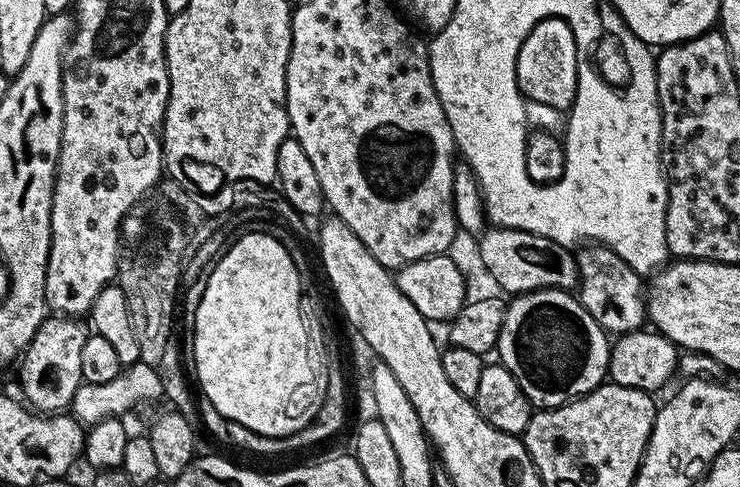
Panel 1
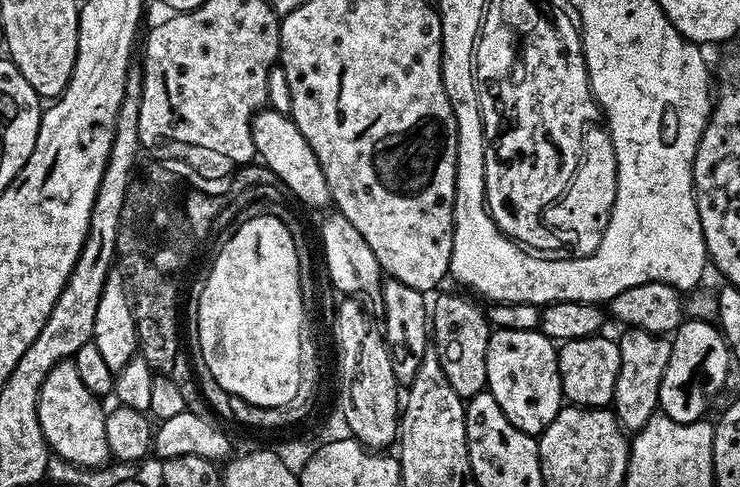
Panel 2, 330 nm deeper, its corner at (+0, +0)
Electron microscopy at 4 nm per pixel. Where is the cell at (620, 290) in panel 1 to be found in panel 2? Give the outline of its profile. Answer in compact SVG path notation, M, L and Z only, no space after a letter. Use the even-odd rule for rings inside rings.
M628 328L621 332L624 333L618 336L620 365L611 407L625 433L635 434L642 430L642 426L646 426L646 422L650 422L660 407L658 390L662 386L662 374L666 374L666 362L670 362L672 345L665 337L655 336L641 328Z

